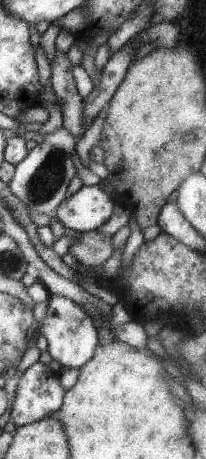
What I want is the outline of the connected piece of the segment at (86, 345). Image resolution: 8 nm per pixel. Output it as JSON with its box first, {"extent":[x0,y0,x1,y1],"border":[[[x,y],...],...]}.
{"extent":[37,295,98,369],"border":[[[50,295],[47,300],[47,313],[40,322],[37,332],[47,341],[47,352],[60,369],[79,369],[91,358],[98,346],[95,322],[82,310],[81,306],[67,298]]]}

